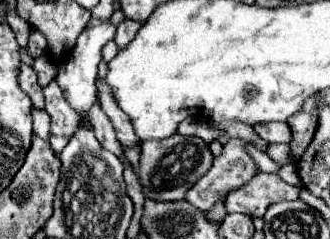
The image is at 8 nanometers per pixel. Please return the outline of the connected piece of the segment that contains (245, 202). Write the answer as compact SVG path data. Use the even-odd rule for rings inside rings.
M256 172L248 184L230 192L226 198L226 212L244 212L248 216L264 216L270 204L280 200L296 200L300 188L286 184L278 174Z

